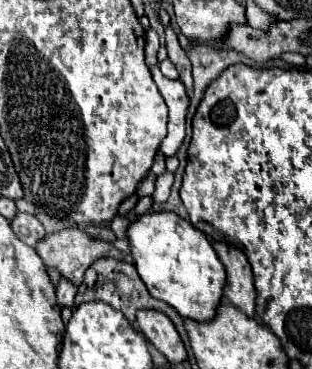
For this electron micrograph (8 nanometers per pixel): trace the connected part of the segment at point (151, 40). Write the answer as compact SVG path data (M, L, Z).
M148 31L146 33L146 65L148 67L154 67L156 65L156 53L160 49L160 41L158 41L158 35L156 31Z

